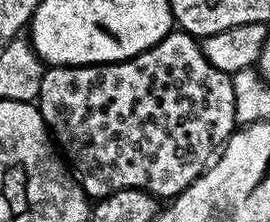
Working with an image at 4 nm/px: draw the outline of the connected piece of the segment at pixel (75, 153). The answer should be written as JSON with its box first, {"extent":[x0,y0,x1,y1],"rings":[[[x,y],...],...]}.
{"extent":[38,29,238,200],"rings":[[[173,29],[169,31],[168,36],[161,43],[154,45],[149,51],[144,51],[140,55],[142,56],[140,63],[152,63],[152,65],[156,65],[156,71],[158,71],[158,75],[156,75],[158,79],[154,83],[154,89],[156,89],[154,95],[156,97],[154,97],[154,105],[152,105],[154,107],[154,133],[96,133],[90,127],[90,99],[88,99],[88,75],[90,75],[90,67],[49,66],[42,77],[42,89],[40,90],[38,106],[44,118],[44,124],[47,125],[53,140],[58,144],[63,158],[70,164],[71,174],[75,175],[76,182],[79,183],[89,200],[105,199],[107,195],[113,195],[122,189],[138,189],[139,191],[146,191],[150,195],[155,195],[161,200],[171,200],[173,197],[181,195],[199,175],[204,173],[204,170],[213,162],[217,152],[228,142],[228,138],[231,137],[232,132],[237,130],[238,124],[236,121],[236,110],[234,109],[236,98],[234,97],[232,76],[229,72],[222,69],[214,69],[214,65],[210,65],[210,61],[206,61],[203,46],[193,36],[189,35],[188,32]]]}

